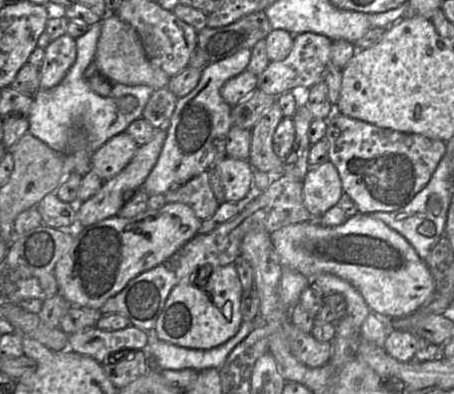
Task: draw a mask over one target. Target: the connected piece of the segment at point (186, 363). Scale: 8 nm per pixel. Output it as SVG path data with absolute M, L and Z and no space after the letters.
M254 321L242 322L239 331L232 338L211 349L185 348L159 340L151 335L146 351L153 357L159 370L220 369L234 347L256 327L257 324Z

